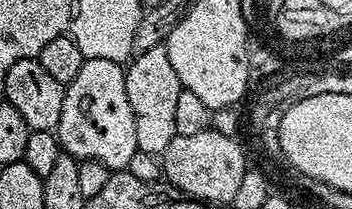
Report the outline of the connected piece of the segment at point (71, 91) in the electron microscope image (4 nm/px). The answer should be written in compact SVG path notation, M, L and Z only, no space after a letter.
M87 59L79 67L79 75L65 86L63 115L59 115L55 132L62 150L78 162L98 161L111 171L128 170L131 155L139 150L123 66L111 63L111 59Z

